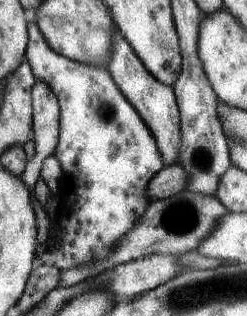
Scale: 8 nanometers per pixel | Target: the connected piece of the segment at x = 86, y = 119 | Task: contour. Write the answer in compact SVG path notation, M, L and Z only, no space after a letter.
M31 16L27 26L29 40L25 58L29 61L35 78L44 80L52 88L59 105L60 138L56 152L52 155L58 158L64 172L58 196L58 216L54 225L56 240L36 261L37 264L50 265L61 271L78 266L84 268L90 266L90 262L94 262L96 258L108 256L108 252L112 252L114 244L122 238L122 234L132 228L136 218L148 206L148 200L140 200L146 188L144 184L148 184L148 180L164 166L164 162L146 122L116 86L106 67L81 63L53 52L52 48L44 43L43 35Z

